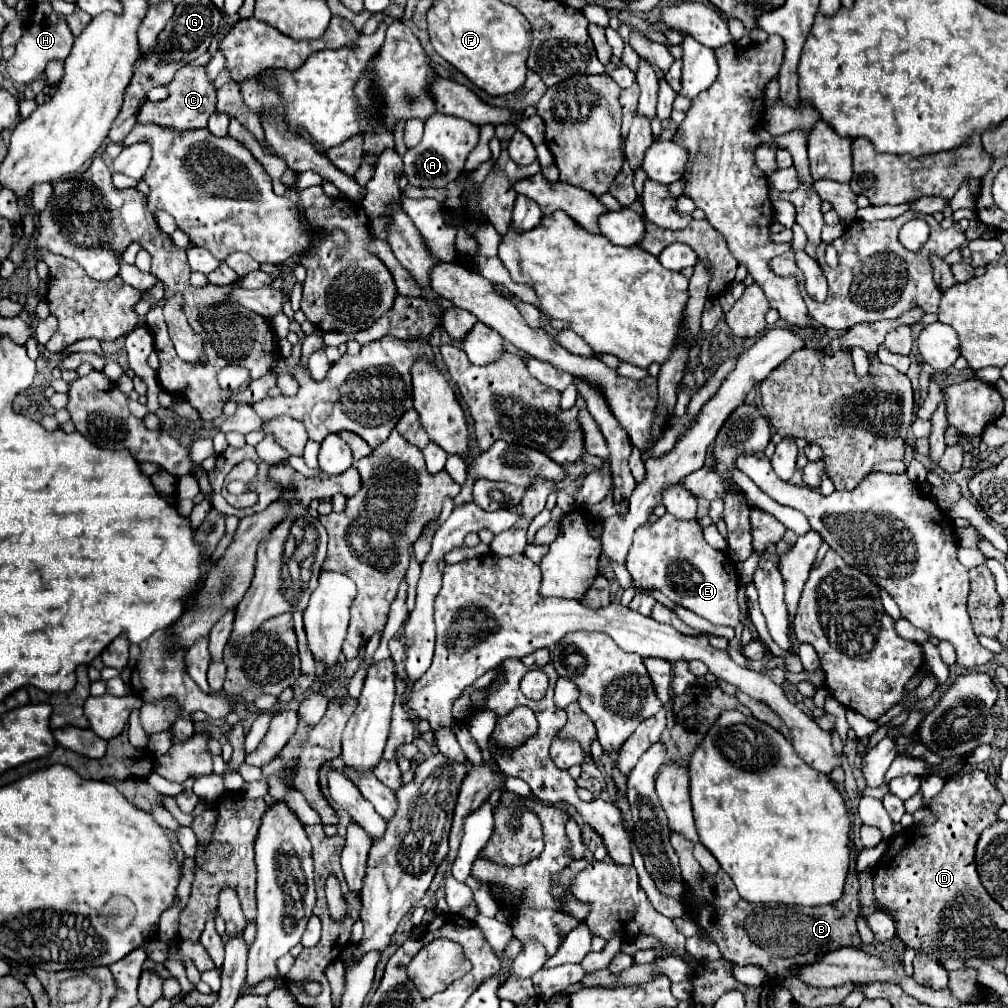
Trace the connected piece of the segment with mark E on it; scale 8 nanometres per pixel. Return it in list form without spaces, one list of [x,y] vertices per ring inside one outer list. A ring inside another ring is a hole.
[[[666,513],[656,523],[646,523],[640,529],[636,529],[634,543],[626,557],[626,569],[630,571],[634,585],[638,589],[640,587],[658,589],[668,599],[672,599],[674,603],[704,617],[712,625],[728,625],[728,627],[740,625],[740,605],[738,605],[737,597],[739,583],[735,565],[730,562],[725,552],[712,549],[704,541],[704,537],[700,533],[700,525],[696,521],[676,521],[676,517]]]

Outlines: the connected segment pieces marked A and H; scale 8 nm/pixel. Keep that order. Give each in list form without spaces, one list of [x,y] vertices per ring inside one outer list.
[[[436,113],[424,123],[424,137],[422,141],[408,149],[404,155],[404,171],[408,181],[416,187],[444,187],[450,181],[458,179],[464,173],[464,163],[468,153],[478,145],[480,139],[480,125],[464,121],[460,117]]]
[[[48,1],[34,3],[30,23],[24,27],[24,33],[16,45],[14,57],[6,63],[12,81],[30,83],[36,77],[42,77],[50,61],[64,61],[68,57],[72,49],[72,41],[74,41],[74,35],[66,23],[66,17],[62,13],[56,13]]]

